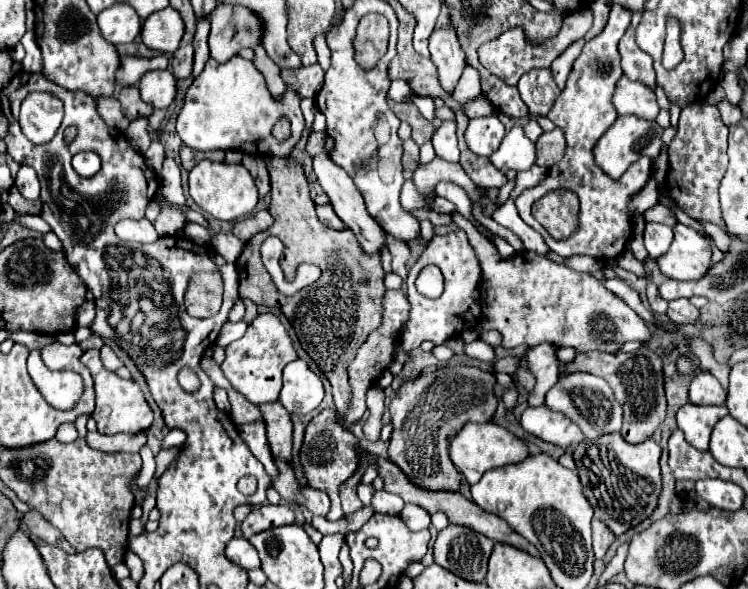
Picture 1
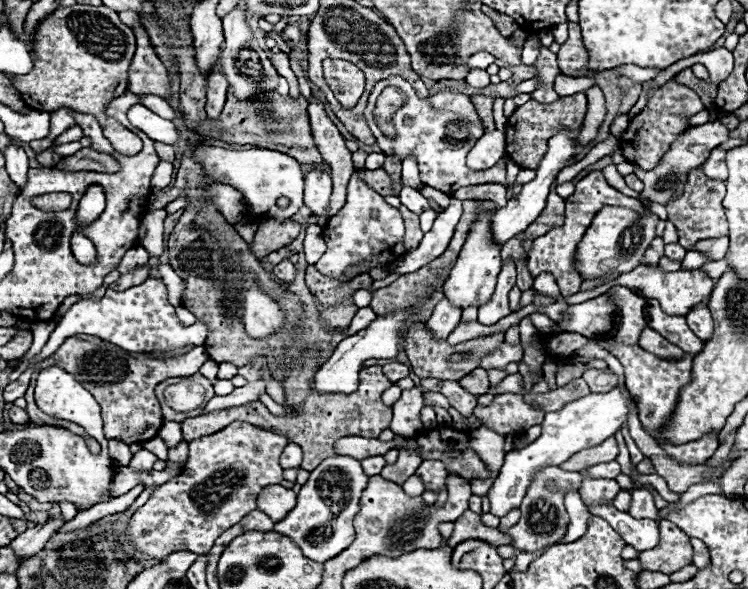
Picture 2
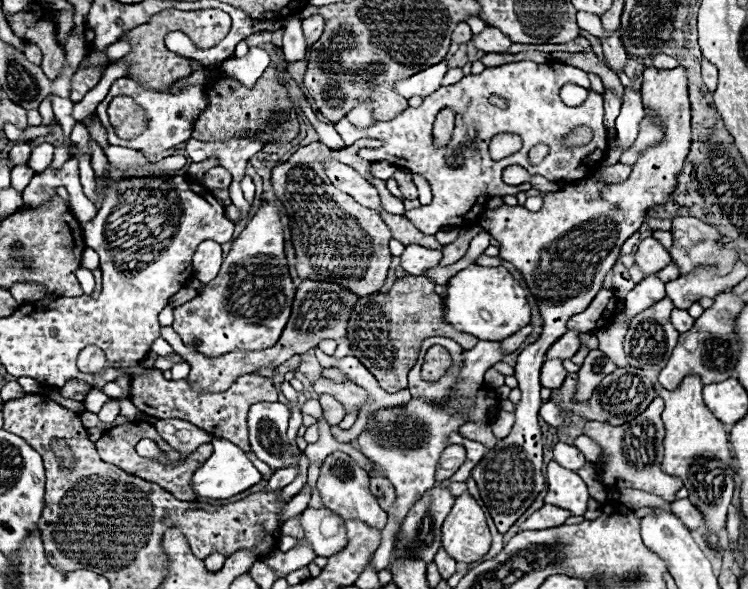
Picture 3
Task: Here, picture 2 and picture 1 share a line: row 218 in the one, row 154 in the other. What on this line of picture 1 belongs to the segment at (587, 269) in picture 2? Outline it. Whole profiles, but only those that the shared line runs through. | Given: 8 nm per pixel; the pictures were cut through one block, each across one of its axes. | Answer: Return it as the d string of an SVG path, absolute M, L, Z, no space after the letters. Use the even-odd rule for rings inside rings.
M618 116L616 124L598 140L594 148L594 160L604 174L608 174L612 180L618 180L628 170L628 166L640 160L642 156L656 158L660 154L662 132L664 130L656 122L648 124L648 120L636 120L634 116Z

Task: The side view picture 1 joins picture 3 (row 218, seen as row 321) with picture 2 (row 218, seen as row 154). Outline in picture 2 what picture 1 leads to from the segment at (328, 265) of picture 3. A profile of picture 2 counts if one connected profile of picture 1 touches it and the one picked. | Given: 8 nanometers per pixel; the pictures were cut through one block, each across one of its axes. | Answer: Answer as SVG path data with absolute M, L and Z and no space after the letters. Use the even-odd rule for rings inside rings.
M266 218L260 222L250 250L254 256L264 258L270 252L276 252L278 248L292 244L298 238L298 234L300 234L298 222L294 222L294 220L272 222L272 218Z

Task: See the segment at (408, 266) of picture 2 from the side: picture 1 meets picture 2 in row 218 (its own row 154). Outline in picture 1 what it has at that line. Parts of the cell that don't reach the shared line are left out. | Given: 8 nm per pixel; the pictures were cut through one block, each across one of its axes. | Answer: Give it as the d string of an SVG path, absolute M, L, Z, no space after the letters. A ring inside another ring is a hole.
M442 122L442 126L432 136L432 146L438 158L444 158L448 162L458 162L460 150L456 144L456 122Z

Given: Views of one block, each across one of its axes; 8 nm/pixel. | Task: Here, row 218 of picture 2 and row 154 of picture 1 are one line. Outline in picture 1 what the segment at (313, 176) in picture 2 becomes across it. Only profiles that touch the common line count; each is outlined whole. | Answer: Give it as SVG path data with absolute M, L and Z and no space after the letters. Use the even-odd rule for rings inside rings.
M322 152L320 156L314 158L314 172L316 172L316 178L318 178L318 184L322 186L322 190L326 192L326 196L330 198L330 204L334 208L334 212L338 214L338 218L356 234L360 246L364 248L366 254L382 254L388 244L386 244L386 232L382 230L382 226L368 214L366 206L364 206L364 198L360 196L358 188L354 186L352 178L336 164L332 164L332 158Z

